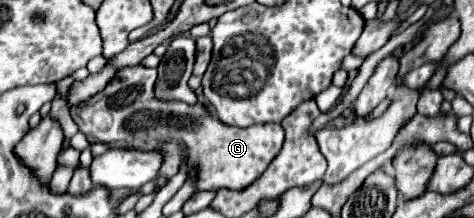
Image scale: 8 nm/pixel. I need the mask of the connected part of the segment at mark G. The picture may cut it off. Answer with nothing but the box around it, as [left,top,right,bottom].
[72,64,284,190]

